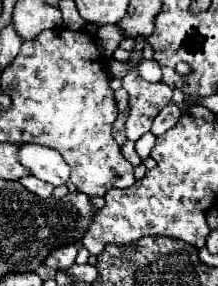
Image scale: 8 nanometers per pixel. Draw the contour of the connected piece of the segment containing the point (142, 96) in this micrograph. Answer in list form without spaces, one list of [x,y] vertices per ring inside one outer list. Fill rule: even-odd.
[[[134,69],[122,79],[122,87],[128,93],[130,117],[126,121],[126,139],[138,141],[144,133],[150,131],[154,117],[164,105],[172,99],[172,89],[162,83],[148,83],[134,73]]]

